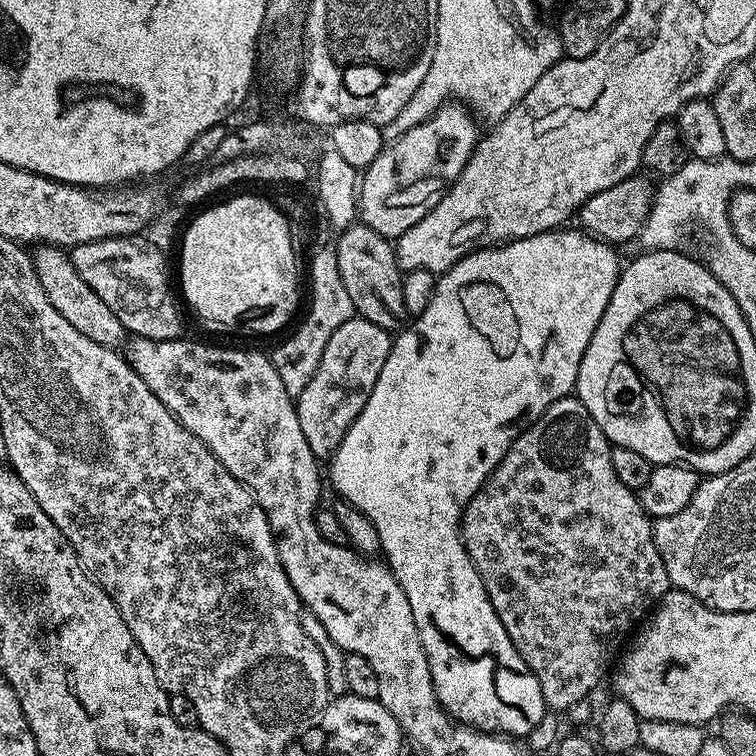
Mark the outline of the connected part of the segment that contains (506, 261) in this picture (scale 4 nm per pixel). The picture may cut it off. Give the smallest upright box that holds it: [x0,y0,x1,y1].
[326,230,622,738]

